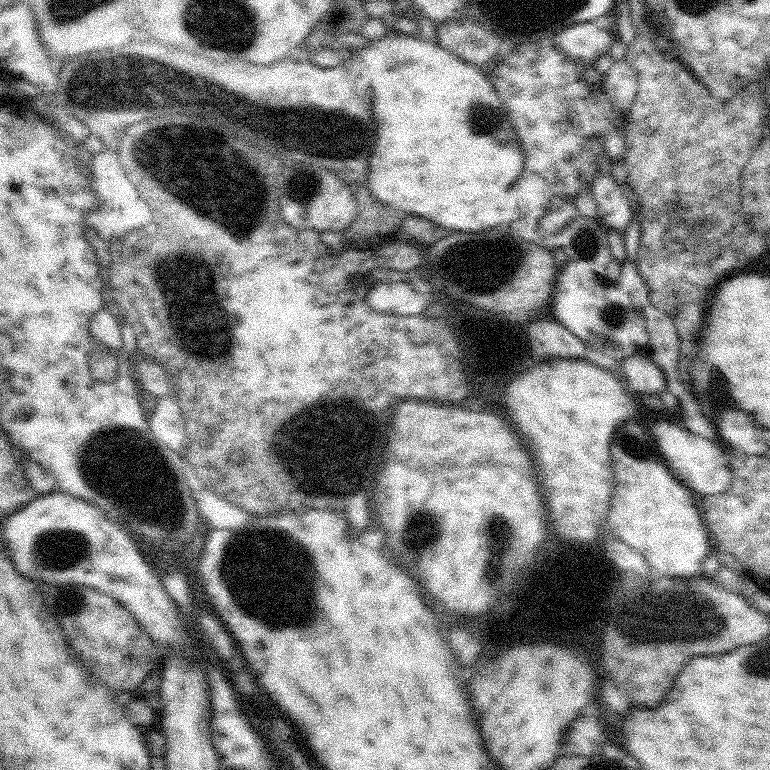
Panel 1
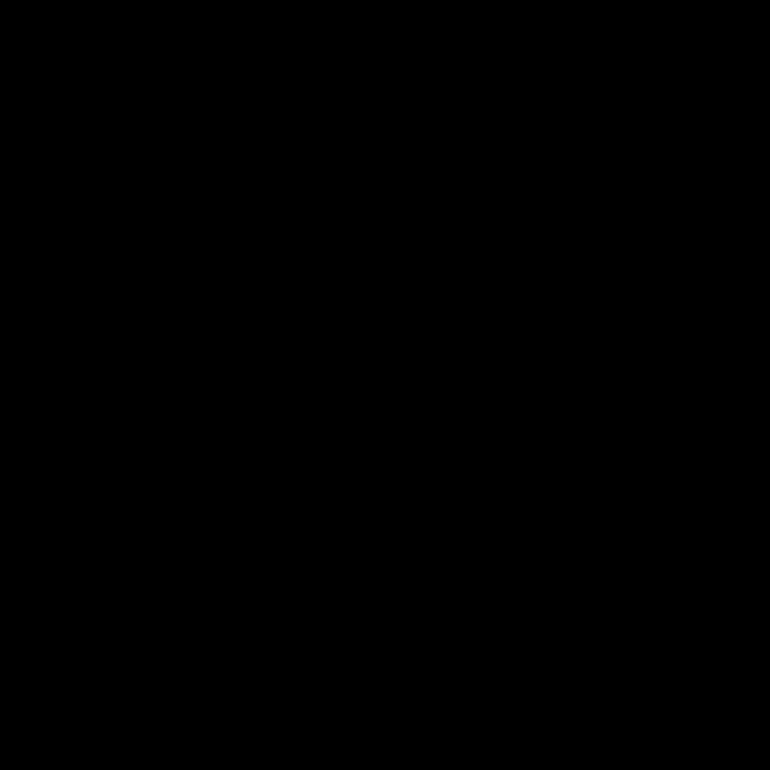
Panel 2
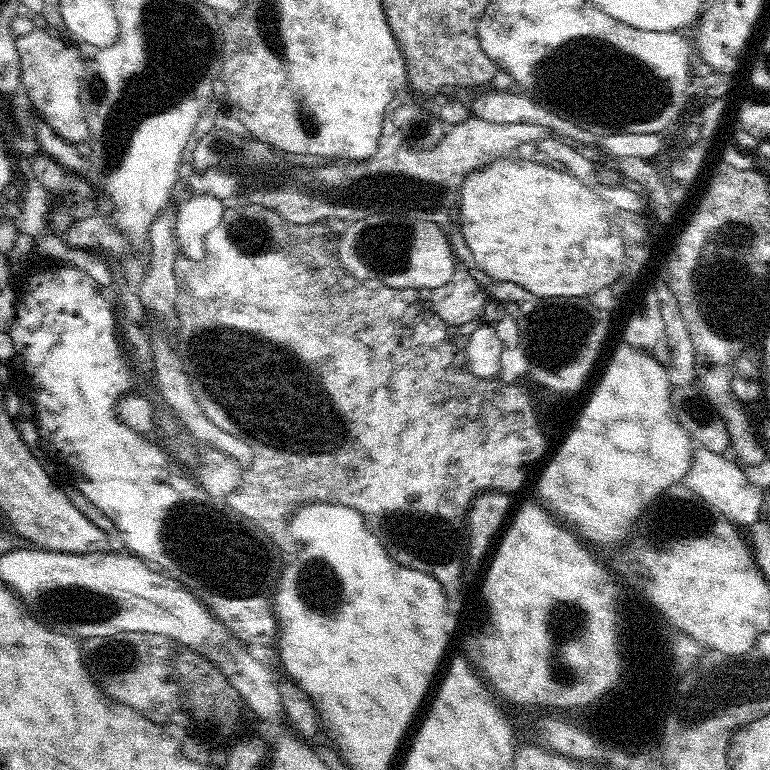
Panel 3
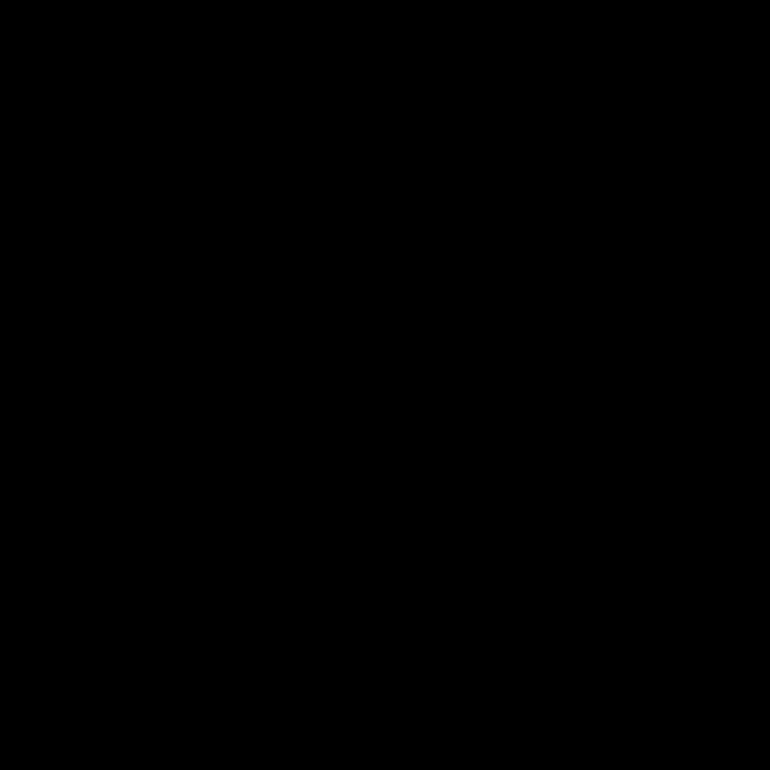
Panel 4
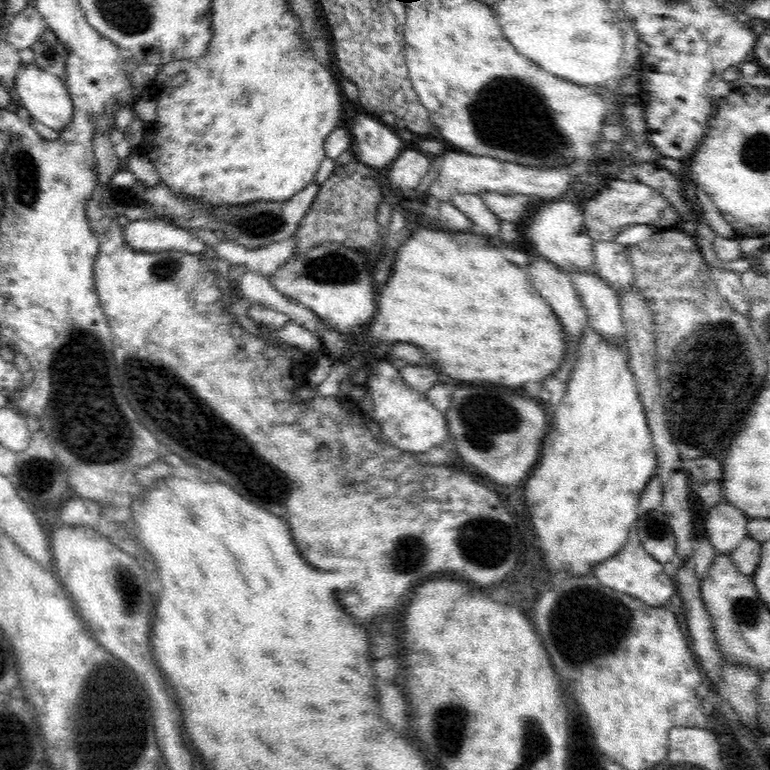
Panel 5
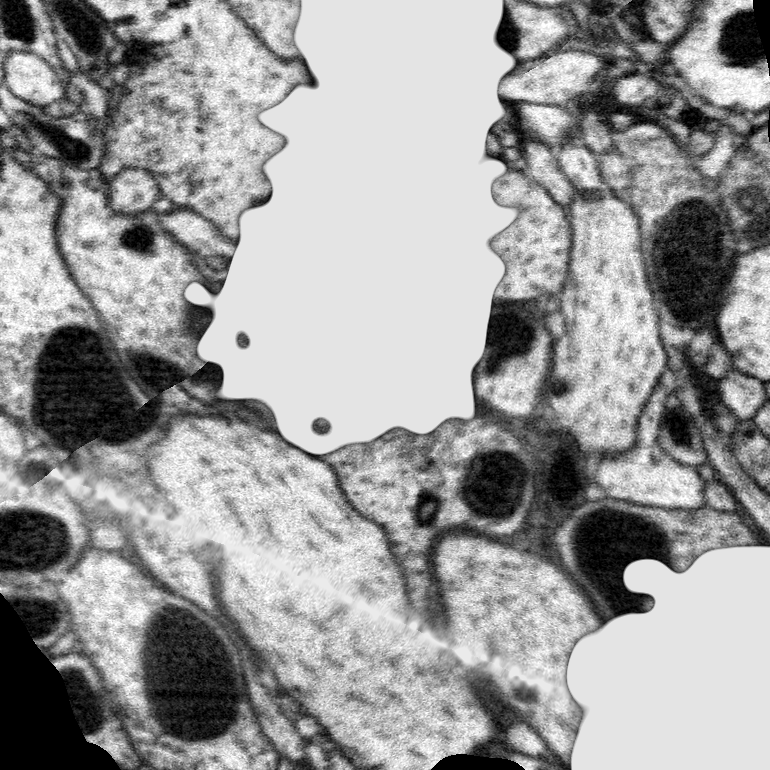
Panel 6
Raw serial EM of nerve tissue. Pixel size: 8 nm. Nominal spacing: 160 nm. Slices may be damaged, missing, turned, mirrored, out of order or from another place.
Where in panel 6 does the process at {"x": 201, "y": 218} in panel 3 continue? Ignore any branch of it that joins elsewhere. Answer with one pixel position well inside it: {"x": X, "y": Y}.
{"x": 133, "y": 190}

